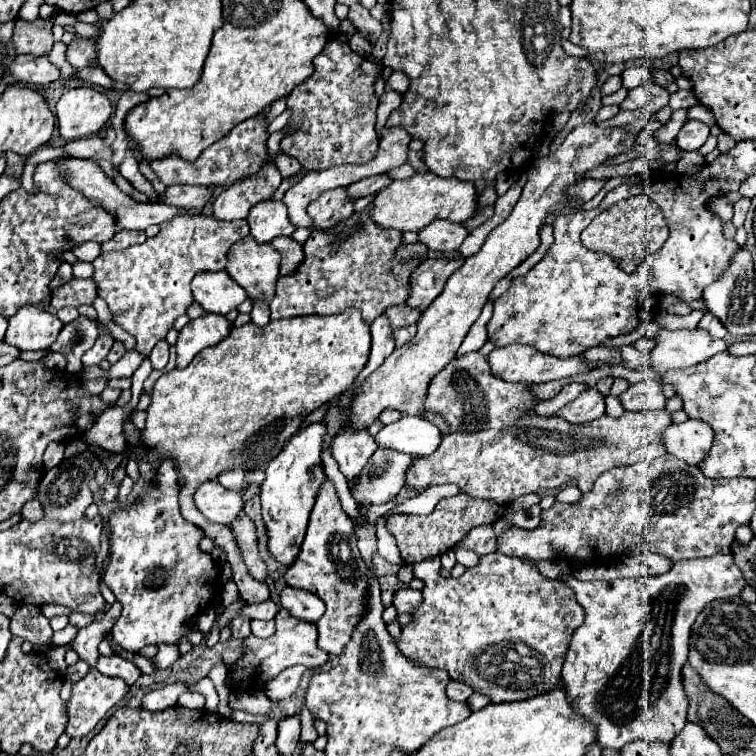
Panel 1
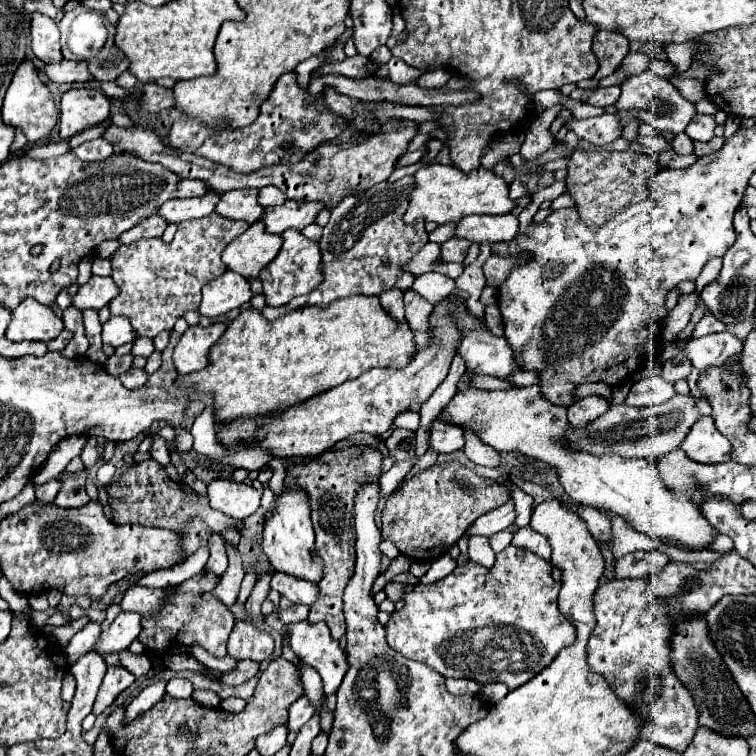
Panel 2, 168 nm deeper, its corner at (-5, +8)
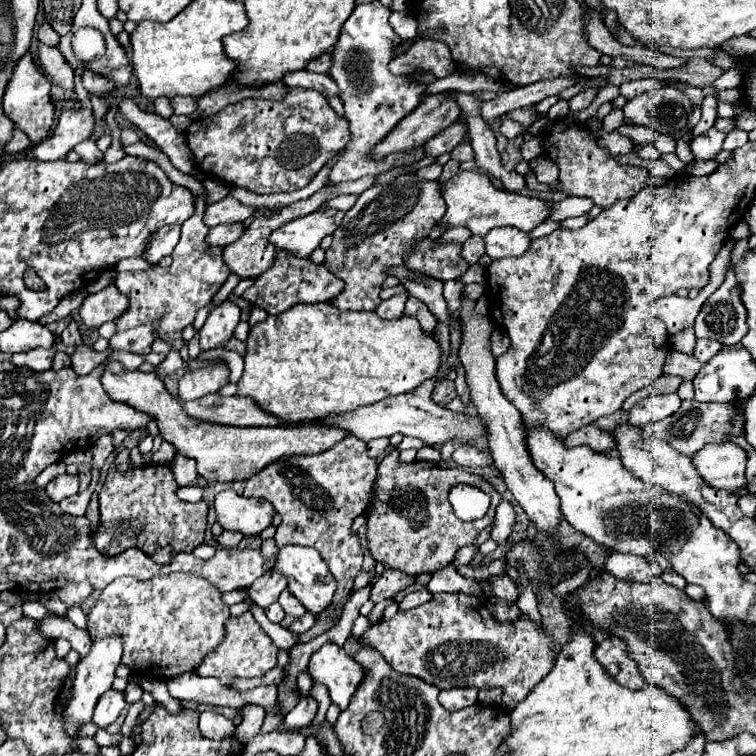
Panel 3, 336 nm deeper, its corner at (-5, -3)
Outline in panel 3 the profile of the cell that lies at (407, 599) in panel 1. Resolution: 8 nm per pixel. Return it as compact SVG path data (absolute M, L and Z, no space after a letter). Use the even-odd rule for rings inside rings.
M385 570L381 574L381 578L371 588L371 600L375 604L383 602L383 600L391 600L391 598L395 598L397 592L405 590L413 582L415 582L413 576L407 576L407 574L399 572L399 570Z

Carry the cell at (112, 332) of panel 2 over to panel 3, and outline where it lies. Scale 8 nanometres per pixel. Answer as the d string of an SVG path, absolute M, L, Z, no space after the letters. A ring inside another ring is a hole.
M131 328L131 330L125 330L125 332L117 332L113 334L113 338L109 340L109 346L111 350L125 350L125 352L145 352L153 342L153 336L151 336L151 328Z

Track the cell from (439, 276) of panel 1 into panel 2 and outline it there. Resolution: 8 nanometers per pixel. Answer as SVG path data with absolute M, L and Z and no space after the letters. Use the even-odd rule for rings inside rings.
M453 237L453 239L449 239L447 243L441 245L441 259L443 259L443 261L463 263L469 247L471 247L471 241L461 239L461 237Z

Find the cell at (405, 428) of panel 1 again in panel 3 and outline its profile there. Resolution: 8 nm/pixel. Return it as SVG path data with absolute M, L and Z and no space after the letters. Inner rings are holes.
M463 444L453 452L453 462L457 462L459 466L487 466L493 462L489 452L481 452L471 444Z

